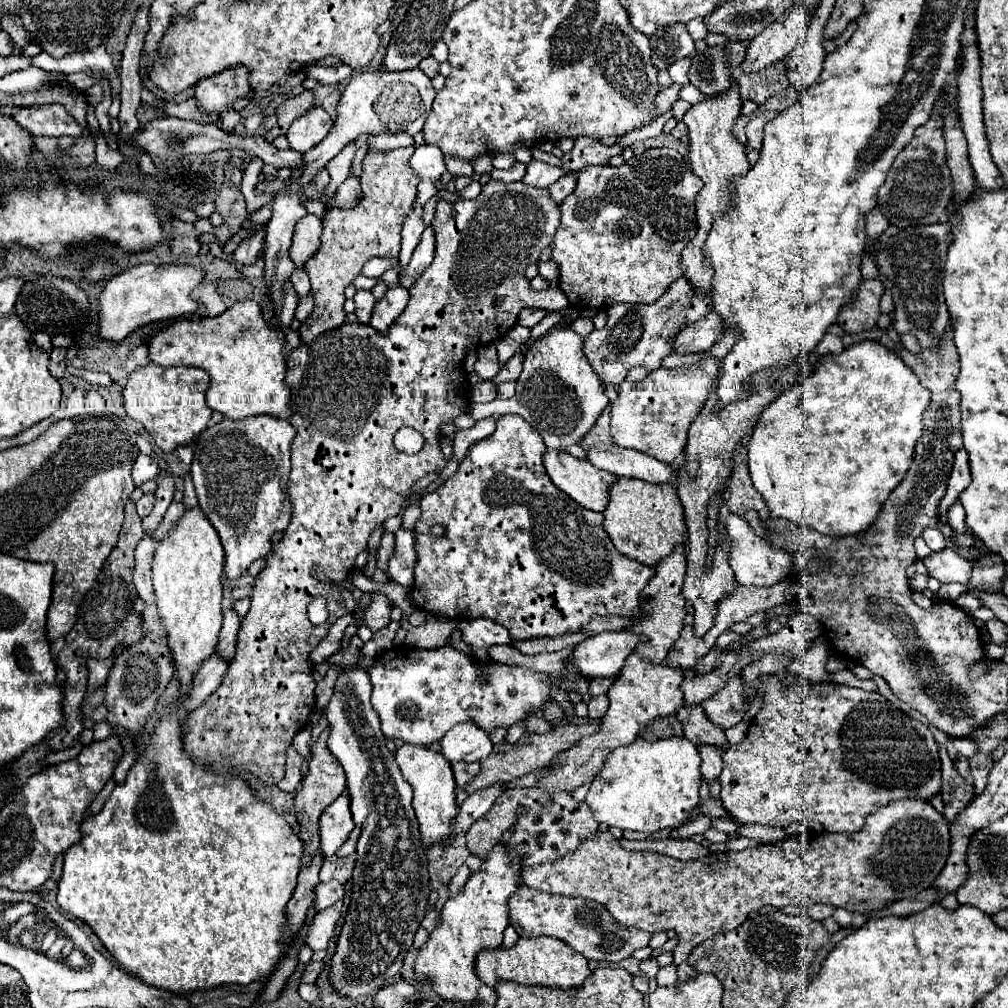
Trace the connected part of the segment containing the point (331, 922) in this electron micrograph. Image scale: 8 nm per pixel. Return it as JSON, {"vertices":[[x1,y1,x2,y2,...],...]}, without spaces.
{"vertices":[[339,901,335,905,315,913,313,923,311,923,311,931,309,931,309,937,307,937,307,945,313,951,329,947,329,941,335,935,335,927,337,927,337,921,343,915,343,911,345,911,343,901]]}

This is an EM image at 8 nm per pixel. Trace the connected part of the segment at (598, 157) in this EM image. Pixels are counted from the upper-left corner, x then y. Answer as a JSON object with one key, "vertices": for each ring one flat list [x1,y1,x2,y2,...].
{"vertices":[[579,137,575,147,561,157,561,167,565,173,579,173,587,165,607,165,613,155,621,155,621,147,603,147,595,139]]}

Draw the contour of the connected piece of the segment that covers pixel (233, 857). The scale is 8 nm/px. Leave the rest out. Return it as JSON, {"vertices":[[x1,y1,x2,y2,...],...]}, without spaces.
{"vertices":[[175,699,165,717,159,721,151,741,143,747,139,761,129,771,123,785,117,785,107,799,105,807,83,821,81,825,81,841,67,849,65,863,63,863,63,875,59,881,59,895,57,903,61,909,71,913,73,917,85,921,93,933,99,937,99,941,105,945,105,949,121,963,129,975,145,981,147,985,171,991,171,993,187,993,187,991,205,991,205,989,217,989,221,985,249,985,253,981,267,981,267,977,273,973,275,965,279,963,285,947,283,941,287,939,287,903,293,895,293,889,297,885,297,873,301,867,301,851,303,843,299,843,299,837,291,831,291,827,285,823,285,819,275,811,273,805,267,805,259,801,249,785,231,775,231,773,213,773,209,769,203,769,195,765,185,753,183,753,183,741,181,741,181,721,179,721,179,703,181,699]]}

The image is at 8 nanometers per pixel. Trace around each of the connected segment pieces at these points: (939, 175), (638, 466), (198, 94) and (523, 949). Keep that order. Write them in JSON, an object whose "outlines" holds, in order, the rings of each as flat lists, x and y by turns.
{"outlines":[[[933,111,929,121,915,131,913,139,903,147,887,171,887,179,877,191,877,209,891,225,931,225,943,221,951,195,953,183,945,163,943,117]],[[595,445,589,451,589,461,597,469,609,471,617,477,631,477,647,483,669,483,675,475,667,463,619,445]],[[235,67,215,75,213,79,203,79,195,87,195,99,205,111,223,113,231,109,231,103,239,97,249,97,251,87,247,83,245,67]],[[535,937,535,939,519,939,511,949,495,949,495,951,481,951,477,959,477,977,495,987,499,981,515,981,521,985,539,985,539,987,581,987,583,981,591,975,587,959,575,953,567,943,559,943,551,937]]]}

